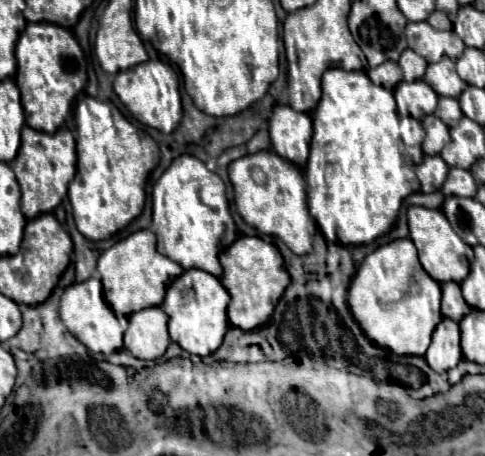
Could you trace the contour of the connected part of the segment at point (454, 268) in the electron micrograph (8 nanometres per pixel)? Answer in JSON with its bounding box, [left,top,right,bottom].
[407,206,469,282]

